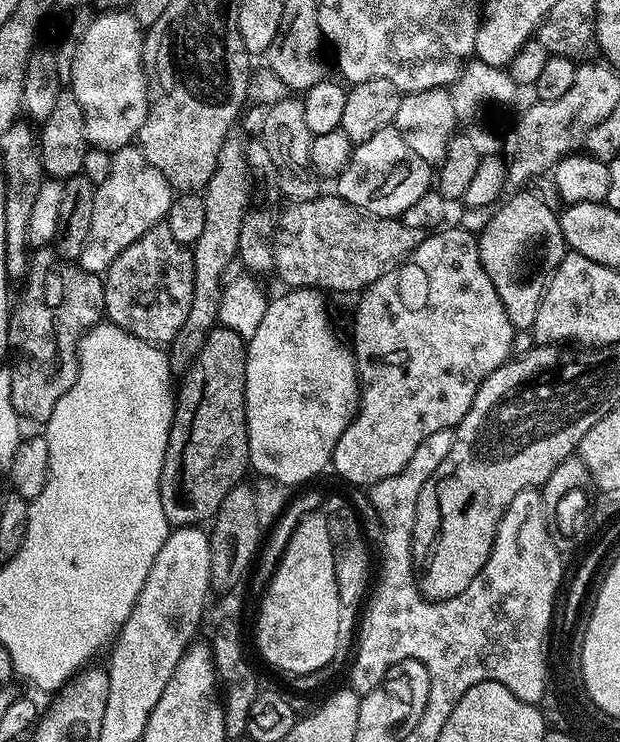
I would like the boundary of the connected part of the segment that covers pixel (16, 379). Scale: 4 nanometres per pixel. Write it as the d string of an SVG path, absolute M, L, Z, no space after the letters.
M55 247L37 248L31 253L28 275L23 281L20 301L13 303L8 318L8 346L14 410L25 421L47 425L58 398L74 386L80 373L80 337L101 323L104 281L79 263L64 260Z

